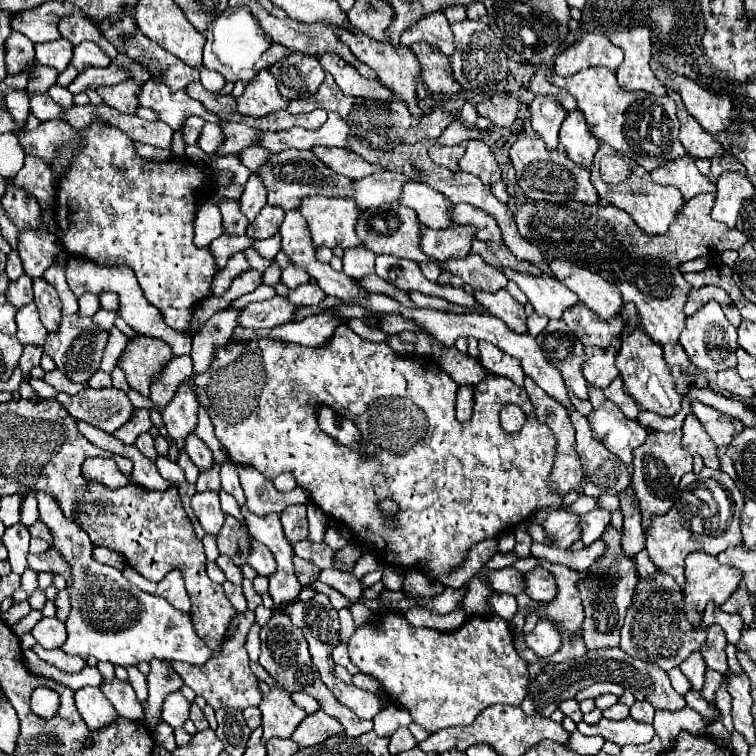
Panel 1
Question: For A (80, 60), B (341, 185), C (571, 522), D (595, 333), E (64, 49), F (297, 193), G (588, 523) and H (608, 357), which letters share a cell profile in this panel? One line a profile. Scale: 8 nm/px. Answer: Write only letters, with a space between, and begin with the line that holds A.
A
B F
C
D
E
G
H

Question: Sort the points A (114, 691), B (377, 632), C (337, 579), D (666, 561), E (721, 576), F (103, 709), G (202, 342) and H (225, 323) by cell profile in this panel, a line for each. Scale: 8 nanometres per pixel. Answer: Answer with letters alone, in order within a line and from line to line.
A
B
C
D
E
F
G H

